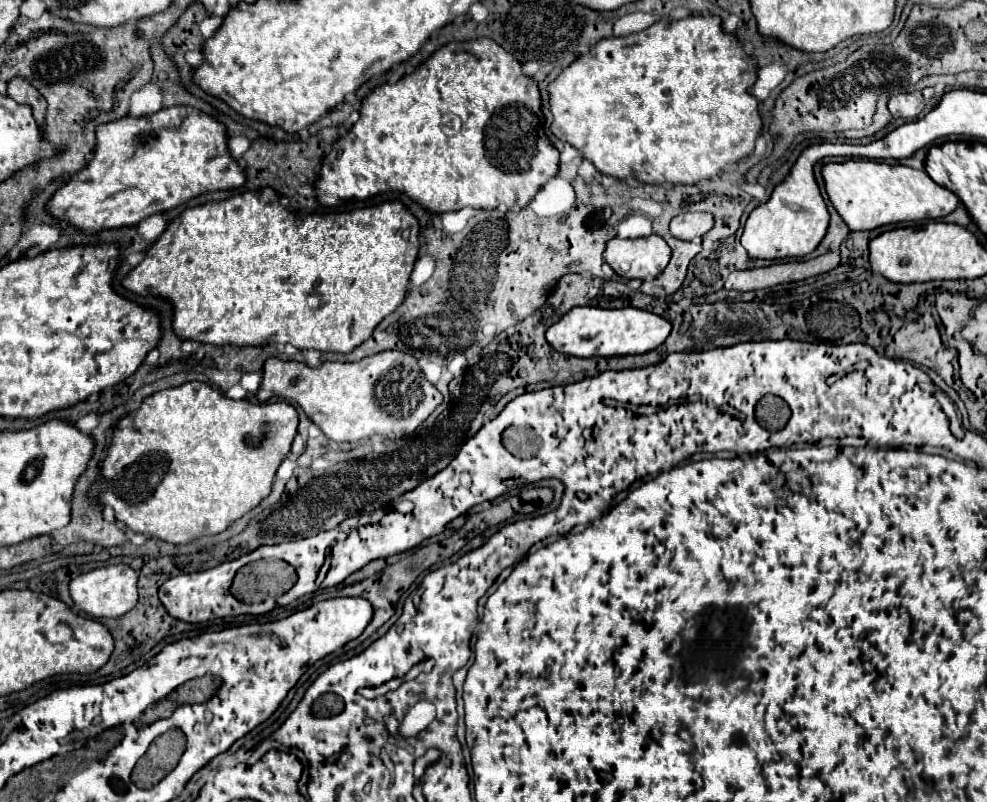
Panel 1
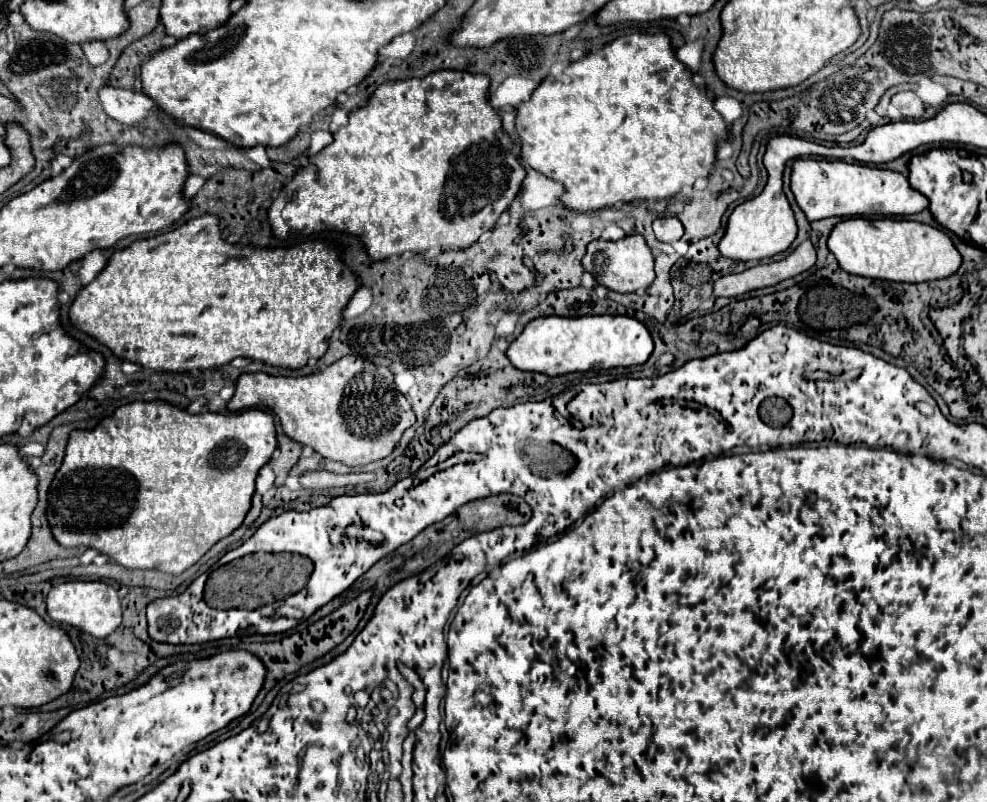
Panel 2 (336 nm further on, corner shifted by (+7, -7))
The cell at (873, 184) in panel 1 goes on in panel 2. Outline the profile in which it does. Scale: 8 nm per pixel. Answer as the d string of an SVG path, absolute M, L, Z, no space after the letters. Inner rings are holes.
M797 159L791 173L791 191L809 221L825 217L899 217L919 213L929 205L927 197L915 191L903 173L829 159Z

